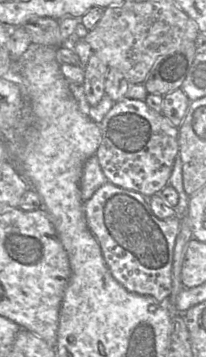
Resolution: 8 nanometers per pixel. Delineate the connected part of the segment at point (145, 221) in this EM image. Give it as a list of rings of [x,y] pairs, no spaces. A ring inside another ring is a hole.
[[[108,181],[84,202],[85,218],[112,276],[129,292],[152,296],[160,303],[167,303],[172,290],[174,247],[181,219],[176,215],[167,219],[157,218],[149,199],[149,196]]]

